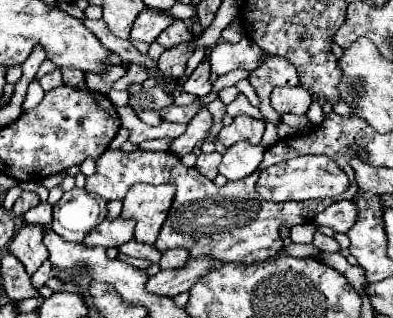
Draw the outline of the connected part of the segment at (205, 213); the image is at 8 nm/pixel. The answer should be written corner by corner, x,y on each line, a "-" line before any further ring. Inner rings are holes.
108,149
96,159
96,173
86,177
86,189
104,197
106,201
124,199
130,185
136,181
144,183
172,183
176,185
176,197
170,207
168,219
154,243
158,251
170,247
190,249
190,257
214,255
220,261
238,263
258,263
274,257
282,249
280,227
282,225
302,225
314,221
314,217
332,205
336,199
312,199
312,201
266,201
256,193
258,175
250,175
242,181
228,181
224,187
216,187
210,179
200,175
194,167
188,169
172,153
160,151
132,151
124,153
120,149

